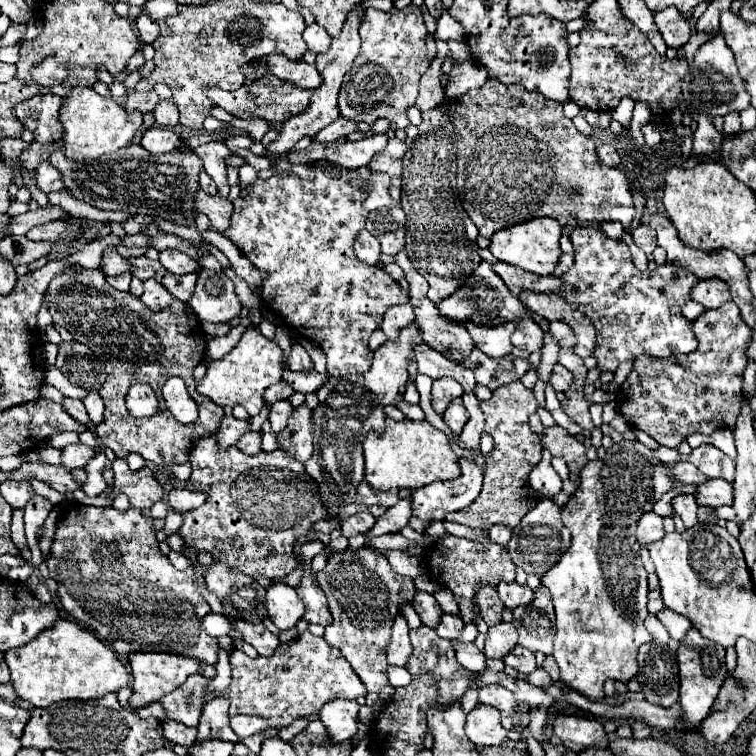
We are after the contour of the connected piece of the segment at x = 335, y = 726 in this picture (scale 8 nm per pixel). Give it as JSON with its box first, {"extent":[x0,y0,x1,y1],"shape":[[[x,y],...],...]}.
{"extent":[319,699,359,743],"shape":[[[333,699],[319,711],[319,719],[325,723],[329,737],[335,743],[347,741],[357,735],[357,715],[359,703],[345,699]]]}

